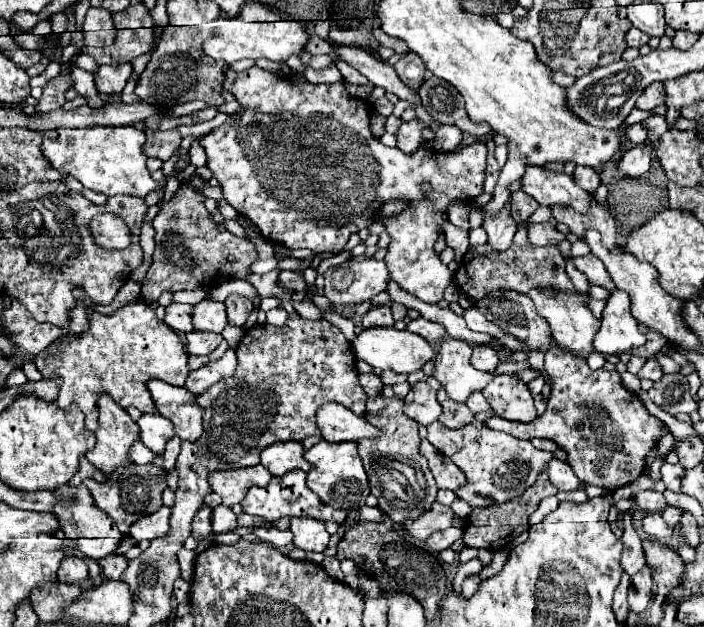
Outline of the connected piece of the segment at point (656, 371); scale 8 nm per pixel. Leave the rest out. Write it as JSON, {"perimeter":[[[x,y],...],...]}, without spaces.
{"perimeter":[[[646,361],[646,365],[638,373],[640,379],[650,379],[650,381],[658,381],[658,379],[662,379],[662,375],[664,375],[664,371],[656,361]]]}

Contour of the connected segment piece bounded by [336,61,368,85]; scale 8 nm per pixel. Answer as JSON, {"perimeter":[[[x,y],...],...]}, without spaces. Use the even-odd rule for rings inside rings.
{"perimeter":[[[338,61],[338,63],[336,63],[336,67],[338,67],[338,69],[340,69],[340,73],[344,75],[344,81],[354,83],[354,85],[368,85],[368,79],[366,79],[360,71],[356,71],[354,67],[350,67],[348,63]]]}

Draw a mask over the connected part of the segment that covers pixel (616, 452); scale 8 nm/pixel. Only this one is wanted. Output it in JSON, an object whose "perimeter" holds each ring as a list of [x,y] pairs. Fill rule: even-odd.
{"perimeter":[[[558,347],[546,351],[544,369],[538,371],[538,375],[548,377],[552,385],[546,413],[532,423],[504,421],[494,415],[486,419],[486,427],[504,431],[516,439],[552,439],[558,447],[568,451],[570,465],[582,483],[614,491],[636,481],[646,467],[646,455],[668,427],[646,411],[638,395],[624,389],[620,375],[604,367],[592,371],[586,359],[566,355],[566,351]]]}

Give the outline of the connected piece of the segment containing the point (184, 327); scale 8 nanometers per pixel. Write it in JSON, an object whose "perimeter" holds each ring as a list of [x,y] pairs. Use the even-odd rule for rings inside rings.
{"perimeter":[[[172,303],[166,307],[166,317],[164,323],[178,333],[188,333],[194,329],[192,325],[192,305],[184,303]]]}

